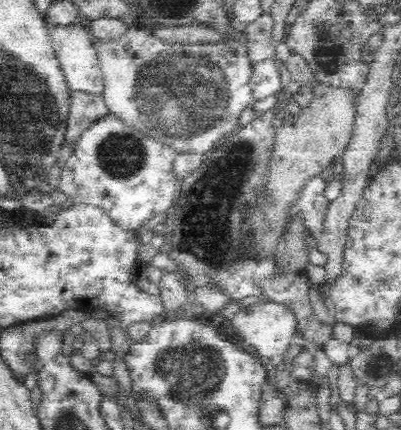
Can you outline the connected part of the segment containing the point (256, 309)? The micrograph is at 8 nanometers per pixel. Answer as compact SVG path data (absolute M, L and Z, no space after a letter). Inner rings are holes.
M269 300L240 306L229 322L237 335L243 338L244 344L251 347L251 352L267 358L287 354L288 349L294 345L294 341L297 341L299 336L295 312L287 305Z

